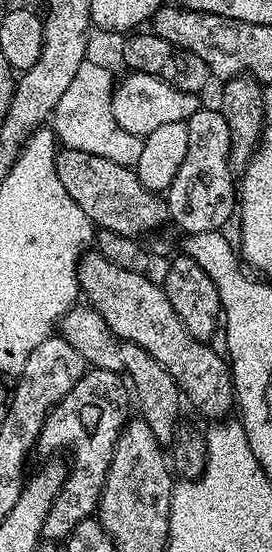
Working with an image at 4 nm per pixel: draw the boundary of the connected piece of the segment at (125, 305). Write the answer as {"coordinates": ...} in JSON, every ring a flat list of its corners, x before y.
{"coordinates":[[98,251,84,252,79,259,79,287,84,298,88,297,90,308,104,319,120,342,137,344,157,359,172,376,179,392,187,397,209,419,219,419,222,413,232,412,235,400,235,385,231,381,228,362,218,357,210,344,198,341,181,323,173,303,165,295,158,280,150,281,146,272,126,270]]}

